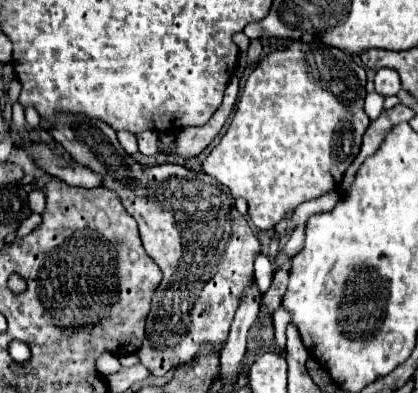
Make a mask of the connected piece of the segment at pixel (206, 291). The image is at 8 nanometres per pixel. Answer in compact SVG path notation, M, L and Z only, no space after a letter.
M66 114L60 116L52 128L42 120L42 128L50 130L52 136L64 146L74 162L90 168L102 176L102 186L116 192L126 212L138 222L144 250L156 260L164 278L154 292L152 310L146 320L146 340L138 350L140 362L154 374L164 376L168 370L196 360L204 346L220 350L226 344L234 312L238 310L244 290L254 282L254 260L262 252L258 236L250 230L246 218L236 210L234 198L222 184L204 172L192 172L180 164L156 164L144 166L124 152L116 140L116 132L100 122L86 116Z

